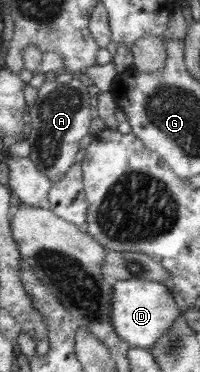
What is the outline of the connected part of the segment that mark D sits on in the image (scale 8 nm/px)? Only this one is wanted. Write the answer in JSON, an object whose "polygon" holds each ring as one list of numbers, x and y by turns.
{"polygon":[[129,279,114,282,115,293,112,298,112,322,120,335,130,346,140,349,149,348,152,344,175,325,176,318,181,316,171,291,161,282,147,279]]}

